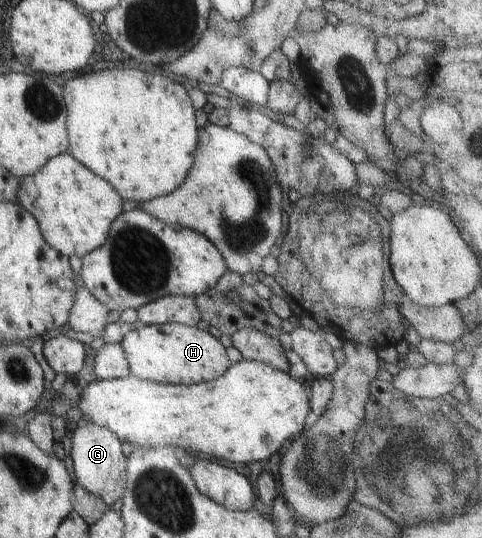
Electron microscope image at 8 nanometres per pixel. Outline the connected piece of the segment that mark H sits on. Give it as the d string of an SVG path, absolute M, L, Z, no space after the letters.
M171 324L136 325L119 341L130 376L163 384L197 384L222 375L231 362L220 340L197 326Z

